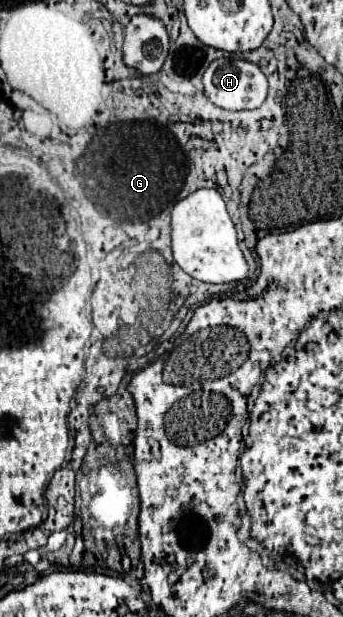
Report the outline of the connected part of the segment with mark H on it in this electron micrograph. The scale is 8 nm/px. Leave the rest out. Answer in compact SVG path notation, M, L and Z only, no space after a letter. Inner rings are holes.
M222 57L210 63L208 71L204 73L204 93L206 97L222 109L228 111L244 111L244 109L256 109L264 103L268 91L268 81L258 65L236 59L236 57Z

